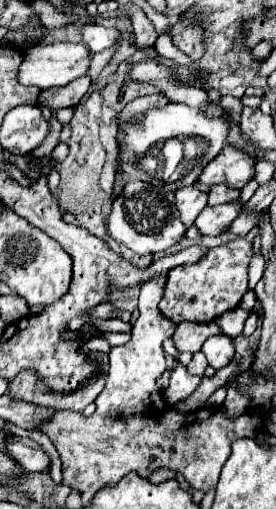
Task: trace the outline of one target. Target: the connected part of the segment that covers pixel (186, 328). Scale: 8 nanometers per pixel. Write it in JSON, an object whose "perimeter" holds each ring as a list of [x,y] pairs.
{"perimeter":[[[180,322],[172,340],[178,352],[198,352],[208,336],[218,334],[218,326],[214,322],[196,324],[196,322]]]}

